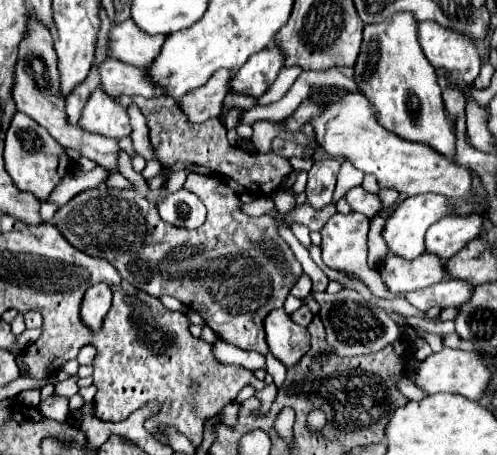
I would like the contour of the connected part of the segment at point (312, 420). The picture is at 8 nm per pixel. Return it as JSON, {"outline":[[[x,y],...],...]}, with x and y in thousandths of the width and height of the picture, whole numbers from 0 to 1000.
{"outline":[[[628,903],[628,908],[620,908],[616,934],[620,934],[620,947],[624,947],[624,952],[644,952],[644,943],[652,943],[652,934],[656,934],[652,908],[648,908],[648,903]]]}

